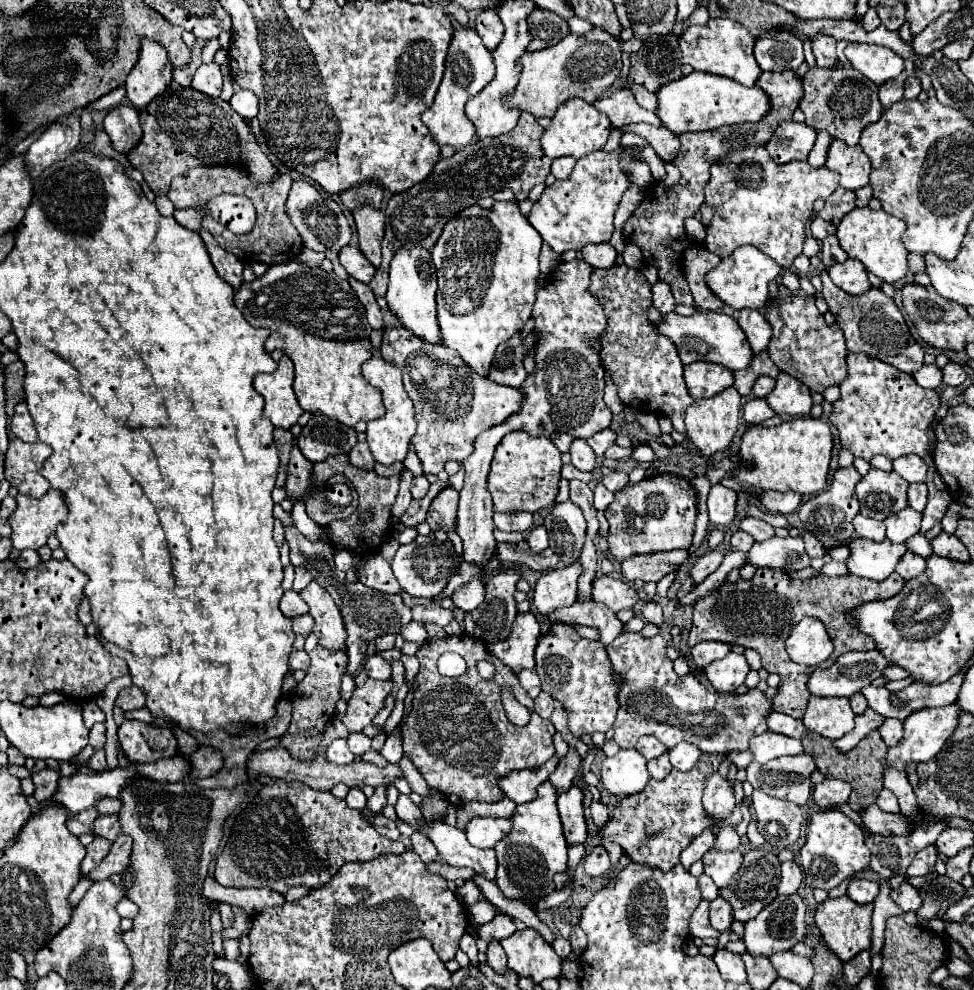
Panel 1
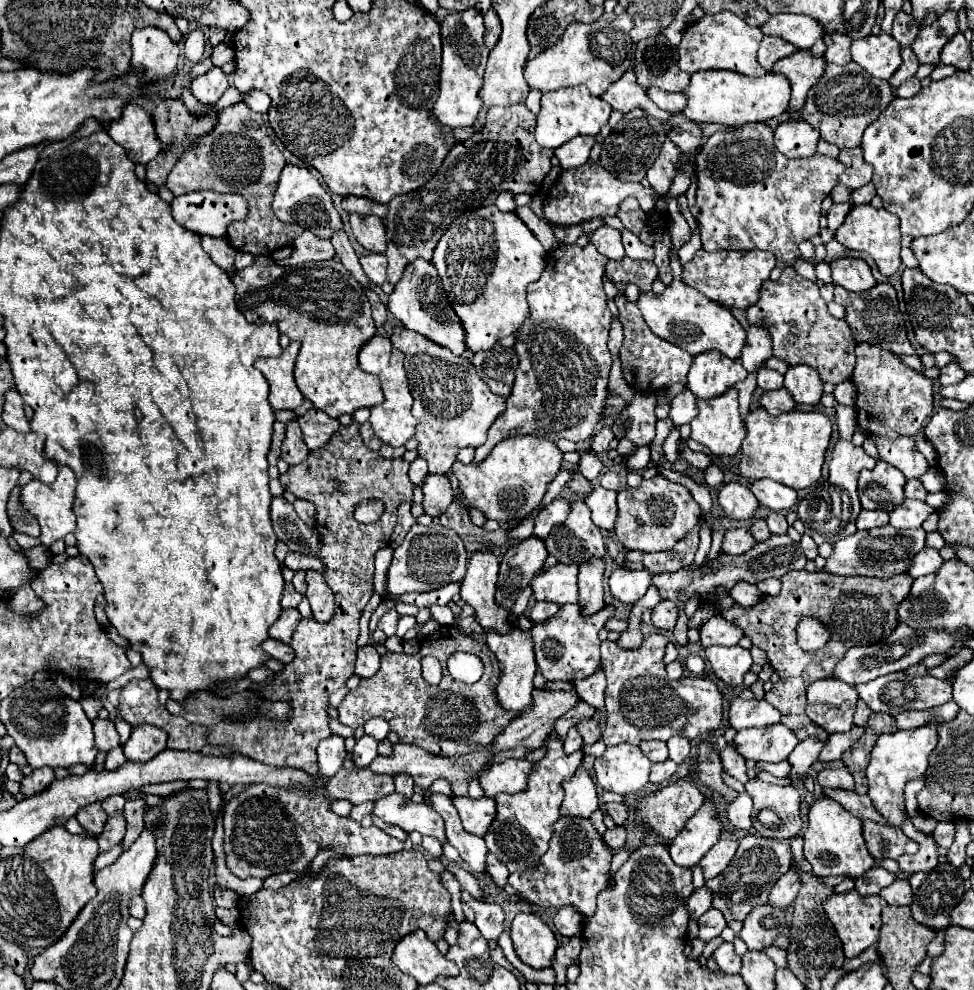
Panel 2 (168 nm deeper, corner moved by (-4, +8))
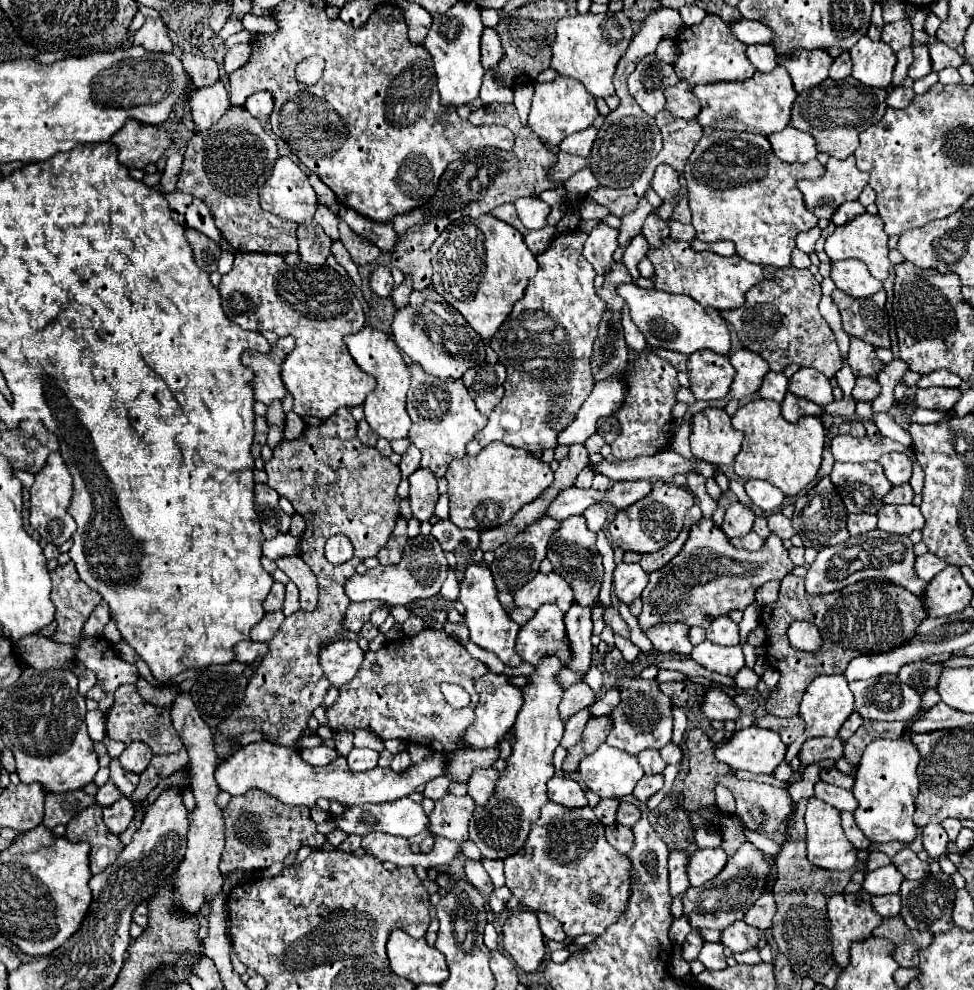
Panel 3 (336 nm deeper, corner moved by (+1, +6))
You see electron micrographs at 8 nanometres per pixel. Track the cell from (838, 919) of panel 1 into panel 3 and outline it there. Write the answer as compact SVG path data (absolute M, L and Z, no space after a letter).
M867 892L833 894L827 898L827 914L831 922L831 940L835 962L845 968L853 942L863 942L881 924L881 916L871 906Z

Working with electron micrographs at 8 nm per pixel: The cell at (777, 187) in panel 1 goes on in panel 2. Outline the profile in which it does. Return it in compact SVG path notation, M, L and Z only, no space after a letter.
M764 122L744 124L734 132L712 134L696 156L696 206L700 210L700 238L702 248L708 252L716 250L768 250L778 262L794 262L800 258L798 244L820 232L820 204L838 184L838 176L844 172L840 160L814 154L810 158L786 158L774 146L772 128Z

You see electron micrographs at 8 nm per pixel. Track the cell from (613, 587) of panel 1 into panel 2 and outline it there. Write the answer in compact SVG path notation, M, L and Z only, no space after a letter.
M616 568L610 578L610 592L614 598L618 598L620 602L626 604L636 604L648 590L650 586L650 578L652 574L646 572L646 568L642 570L628 570L628 568Z

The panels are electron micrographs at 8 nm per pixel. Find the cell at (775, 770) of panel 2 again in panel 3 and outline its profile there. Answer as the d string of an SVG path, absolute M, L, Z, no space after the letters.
M819 676L811 682L811 686L807 686L803 700L801 700L801 712L799 716L805 720L807 730L803 734L803 738L797 738L795 742L787 747L785 761L790 763L797 756L797 750L801 746L803 740L807 738L815 738L815 736L837 736L839 728L843 726L843 722L849 718L849 714L855 710L853 704L853 694L847 686L847 680L843 676Z

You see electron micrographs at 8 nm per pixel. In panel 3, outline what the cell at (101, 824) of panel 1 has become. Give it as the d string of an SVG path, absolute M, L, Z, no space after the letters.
M109 780L105 786L101 786L101 788L99 788L99 792L95 794L95 800L97 800L97 804L99 804L99 806L103 806L103 808L105 808L105 806L109 806L109 804L117 802L121 796L123 796L123 794L117 790L117 786Z

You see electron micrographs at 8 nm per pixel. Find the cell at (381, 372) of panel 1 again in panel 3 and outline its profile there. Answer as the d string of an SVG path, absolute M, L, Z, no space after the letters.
M365 326L359 332L345 336L345 344L349 348L349 354L357 362L357 366L377 380L375 392L369 394L363 404L365 420L369 422L371 430L389 442L399 440L399 438L407 438L407 432L411 428L411 418L405 410L405 396L407 396L411 372L407 370L405 362L399 354L399 348L395 346L393 340L389 340L387 334L371 328L371 326Z

